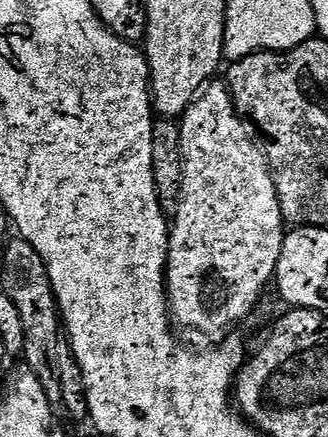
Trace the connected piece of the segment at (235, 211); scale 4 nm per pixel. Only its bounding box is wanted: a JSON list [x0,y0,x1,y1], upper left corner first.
[167,80,285,338]

